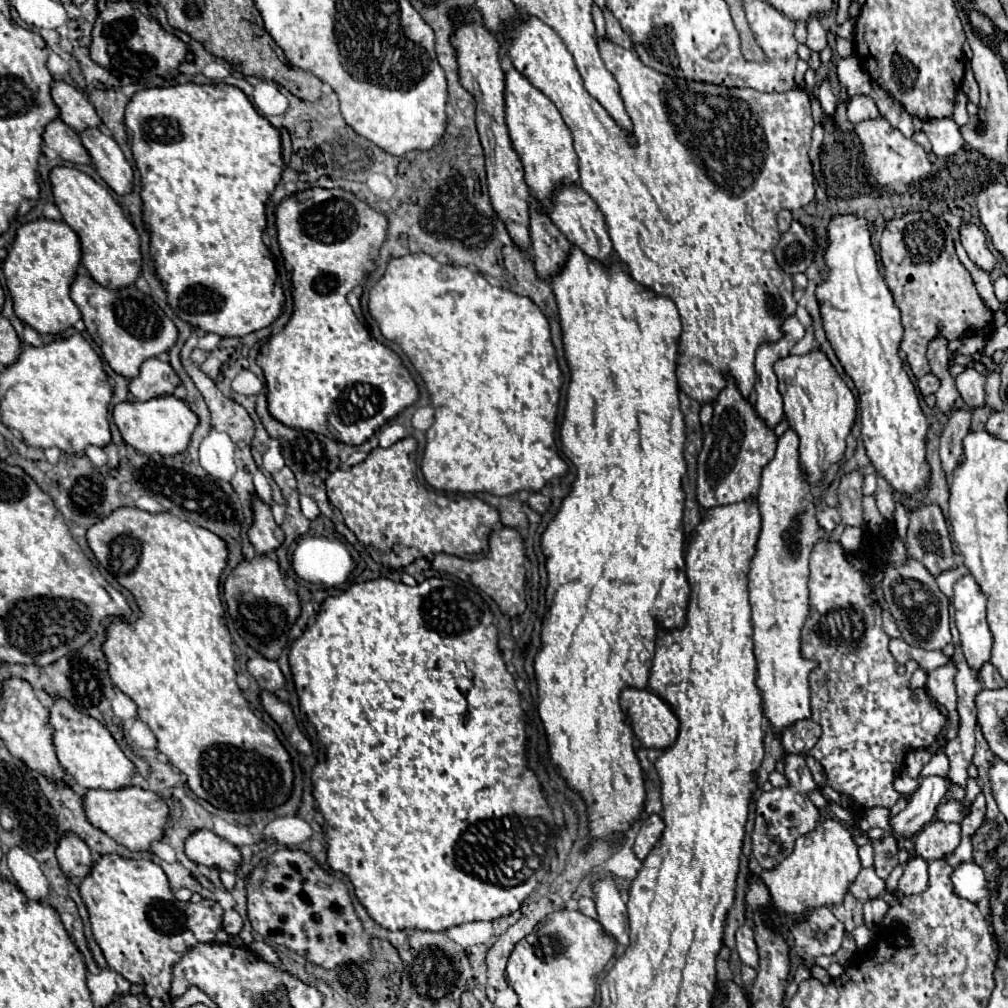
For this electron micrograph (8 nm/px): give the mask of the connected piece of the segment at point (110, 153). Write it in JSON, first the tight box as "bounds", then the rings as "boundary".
{"bounds":[81,128,133,194],"boundary":[[[89,128],[81,132],[81,142],[89,150],[99,176],[117,194],[129,194],[133,190],[133,168],[123,156],[119,144],[101,128]]]}

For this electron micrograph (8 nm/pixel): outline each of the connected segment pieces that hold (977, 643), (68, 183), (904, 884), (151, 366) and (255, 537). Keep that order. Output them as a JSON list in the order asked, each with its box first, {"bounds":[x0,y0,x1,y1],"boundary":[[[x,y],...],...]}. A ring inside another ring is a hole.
[{"bounds":[955,576,993,672],"boundary":[[[965,576],[955,584],[955,624],[961,636],[963,656],[975,672],[989,662],[993,644],[993,636],[985,618],[985,602],[985,594],[971,576]]]},{"bounds":[51,166,141,290],"boundary":[[[69,166],[53,168],[51,184],[55,204],[61,210],[63,220],[79,234],[83,246],[83,266],[89,270],[91,278],[109,290],[133,286],[141,276],[141,240],[123,208],[113,200],[107,188]]]},{"bounds":[897,856,927,894],"boundary":[[[913,856],[903,868],[903,876],[899,878],[897,890],[901,890],[901,894],[919,894],[921,890],[925,890],[927,882],[927,862],[919,856]]]},{"bounds":[131,358,181,400],"boundary":[[[149,358],[141,366],[141,374],[131,380],[131,394],[139,400],[151,400],[157,396],[173,394],[173,390],[181,384],[177,372],[169,362],[161,362],[159,358]]]},{"bounds":[249,498,285,556],"boundary":[[[253,498],[253,512],[255,512],[255,522],[249,528],[249,540],[261,556],[267,556],[283,544],[285,534],[273,522],[269,506],[265,506],[265,502],[261,502],[259,498]]]}]

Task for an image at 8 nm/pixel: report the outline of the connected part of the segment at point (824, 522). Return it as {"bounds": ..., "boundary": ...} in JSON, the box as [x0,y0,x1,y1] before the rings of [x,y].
{"bounds":[817,506,841,532],"boundary":[[[825,506],[825,508],[821,508],[821,510],[819,510],[817,520],[819,520],[819,524],[821,524],[827,532],[831,532],[831,530],[841,522],[841,514],[839,514],[839,510],[837,510],[837,508]]]}

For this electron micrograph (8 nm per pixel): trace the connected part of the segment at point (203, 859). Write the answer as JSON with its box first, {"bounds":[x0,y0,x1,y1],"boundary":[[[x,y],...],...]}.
{"bounds":[185,830,241,872],"boundary":[[[199,830],[193,832],[185,840],[185,854],[189,860],[195,864],[207,866],[207,868],[217,868],[217,870],[227,870],[227,872],[237,872],[241,864],[241,852],[227,840],[219,838],[211,830]]]}

